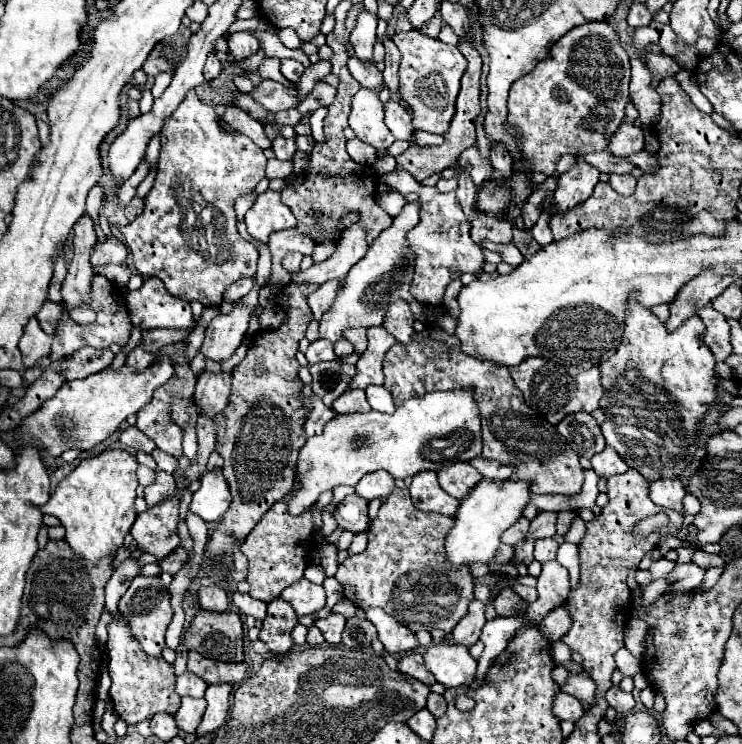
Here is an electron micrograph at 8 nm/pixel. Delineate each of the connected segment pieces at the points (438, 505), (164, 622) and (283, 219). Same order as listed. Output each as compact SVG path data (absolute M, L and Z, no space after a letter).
M419 471L419 475L413 477L413 483L409 487L413 505L419 511L433 511L447 517L453 517L459 509L459 501L447 495L437 481L435 471Z
M135 577L131 587L119 601L119 611L123 611L123 615L127 617L135 639L141 643L141 649L147 655L159 657L165 647L165 629L173 617L173 607L169 601L171 601L171 593L163 585L161 577L159 579L157 577Z
M267 189L257 197L255 205L247 211L245 223L251 237L259 239L261 243L267 243L271 233L295 227L297 219L289 211L289 207L281 203L279 193Z

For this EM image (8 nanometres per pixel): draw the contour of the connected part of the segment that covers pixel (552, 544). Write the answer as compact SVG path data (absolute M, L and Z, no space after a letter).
M539 539L535 543L535 561L539 561L541 565L547 561L553 561L557 557L557 549L559 549L559 543L555 539Z

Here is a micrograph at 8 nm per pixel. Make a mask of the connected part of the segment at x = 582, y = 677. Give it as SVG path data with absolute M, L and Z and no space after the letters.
M571 673L561 691L577 697L579 701L587 701L589 705L595 701L595 683L585 673Z

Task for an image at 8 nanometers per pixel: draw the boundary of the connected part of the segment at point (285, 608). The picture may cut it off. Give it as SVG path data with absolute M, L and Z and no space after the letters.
M277 597L267 605L267 617L263 619L261 635L259 639L267 643L271 653L287 653L293 647L291 631L297 625L299 617L293 611L293 607Z

